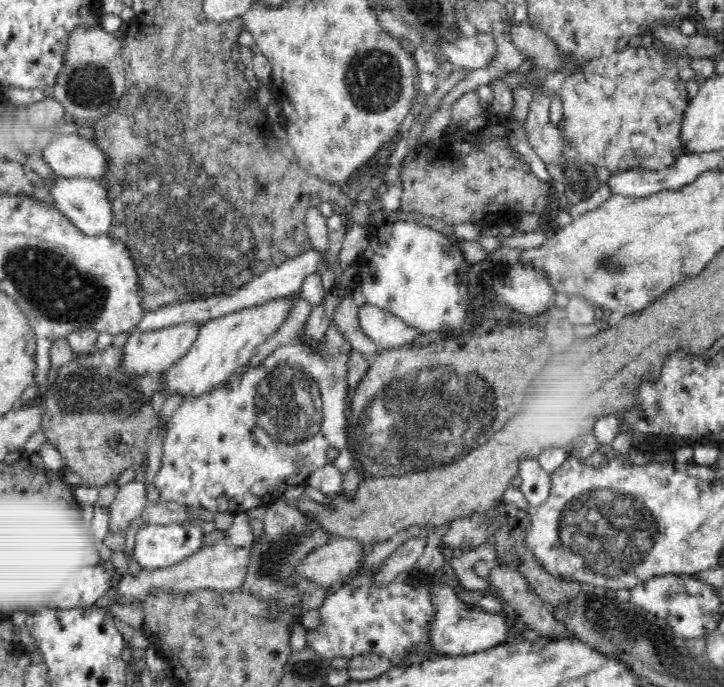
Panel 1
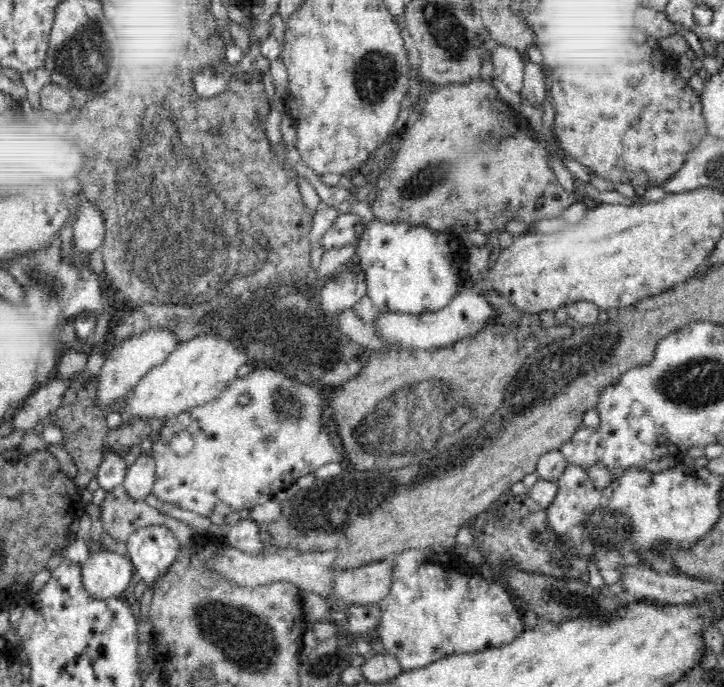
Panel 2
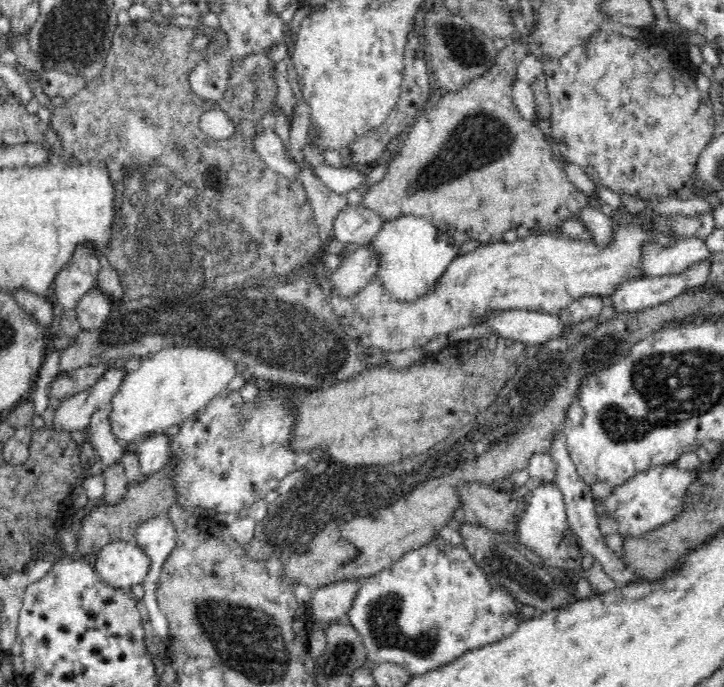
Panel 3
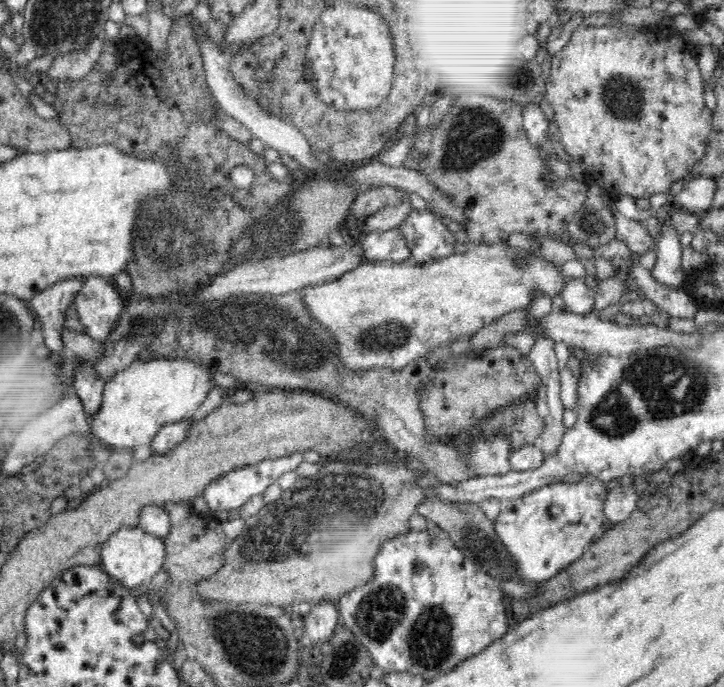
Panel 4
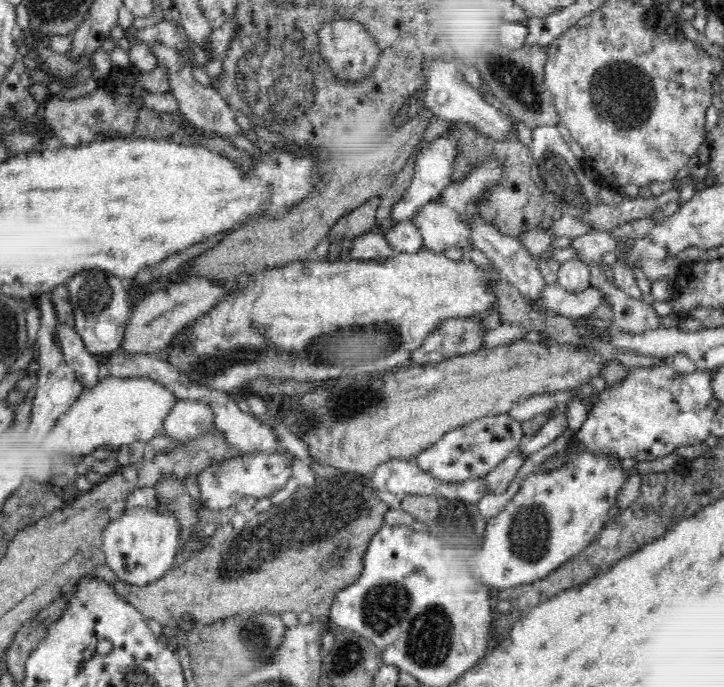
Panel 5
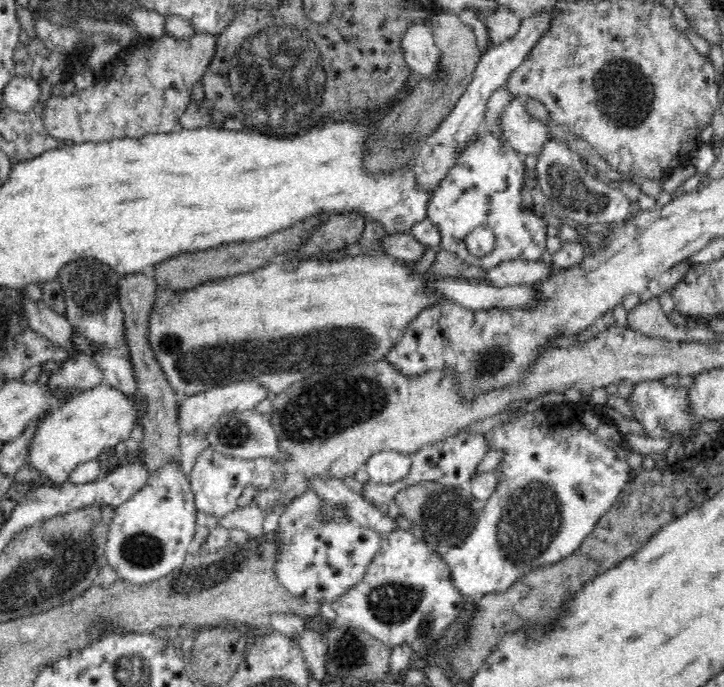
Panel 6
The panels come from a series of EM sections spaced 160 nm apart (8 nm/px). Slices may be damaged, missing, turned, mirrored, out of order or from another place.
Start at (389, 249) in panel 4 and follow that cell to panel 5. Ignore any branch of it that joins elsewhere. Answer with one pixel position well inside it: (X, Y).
(405, 236)

